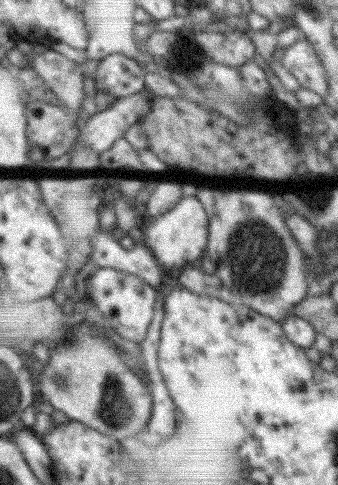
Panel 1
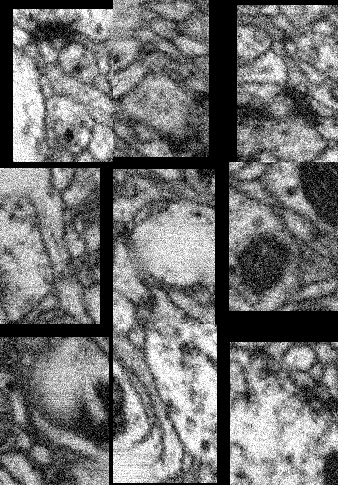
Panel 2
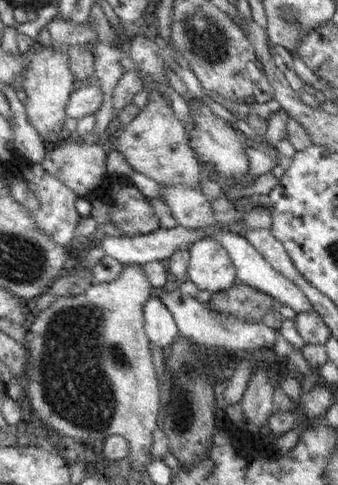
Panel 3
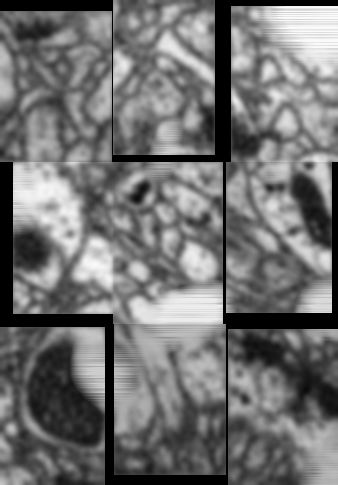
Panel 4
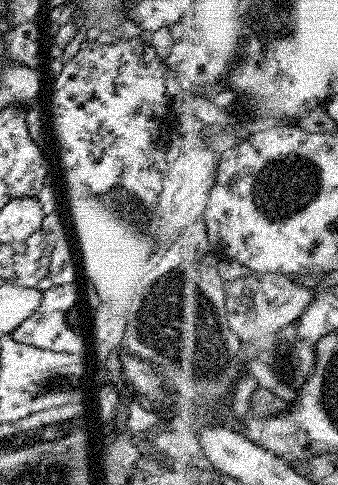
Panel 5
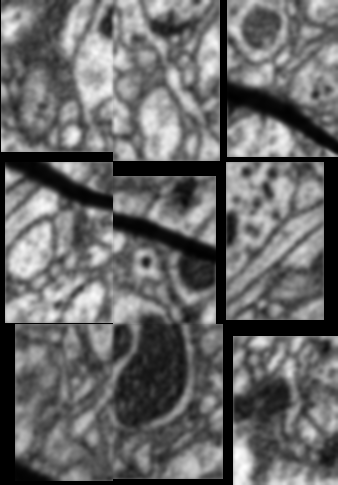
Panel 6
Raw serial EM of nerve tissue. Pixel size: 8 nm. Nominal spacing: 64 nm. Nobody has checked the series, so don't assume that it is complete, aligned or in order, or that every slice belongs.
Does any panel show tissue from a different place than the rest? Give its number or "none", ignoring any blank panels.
5

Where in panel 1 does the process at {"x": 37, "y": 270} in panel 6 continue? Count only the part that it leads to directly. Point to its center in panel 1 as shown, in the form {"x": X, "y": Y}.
{"x": 181, "y": 237}

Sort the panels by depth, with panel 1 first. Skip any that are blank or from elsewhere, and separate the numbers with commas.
1, 2, 4, 6, 3

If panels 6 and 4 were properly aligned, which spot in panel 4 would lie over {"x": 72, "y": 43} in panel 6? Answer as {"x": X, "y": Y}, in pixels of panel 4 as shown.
{"x": 160, "y": 377}

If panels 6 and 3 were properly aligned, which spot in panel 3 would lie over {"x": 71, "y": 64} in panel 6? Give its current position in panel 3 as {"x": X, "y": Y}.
{"x": 160, "y": 404}

